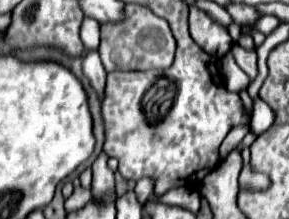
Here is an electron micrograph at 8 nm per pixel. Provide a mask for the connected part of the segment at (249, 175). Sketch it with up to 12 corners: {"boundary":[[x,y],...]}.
{"boundary":[[243,148],[239,186],[265,188],[269,180],[250,164],[250,148]]}

